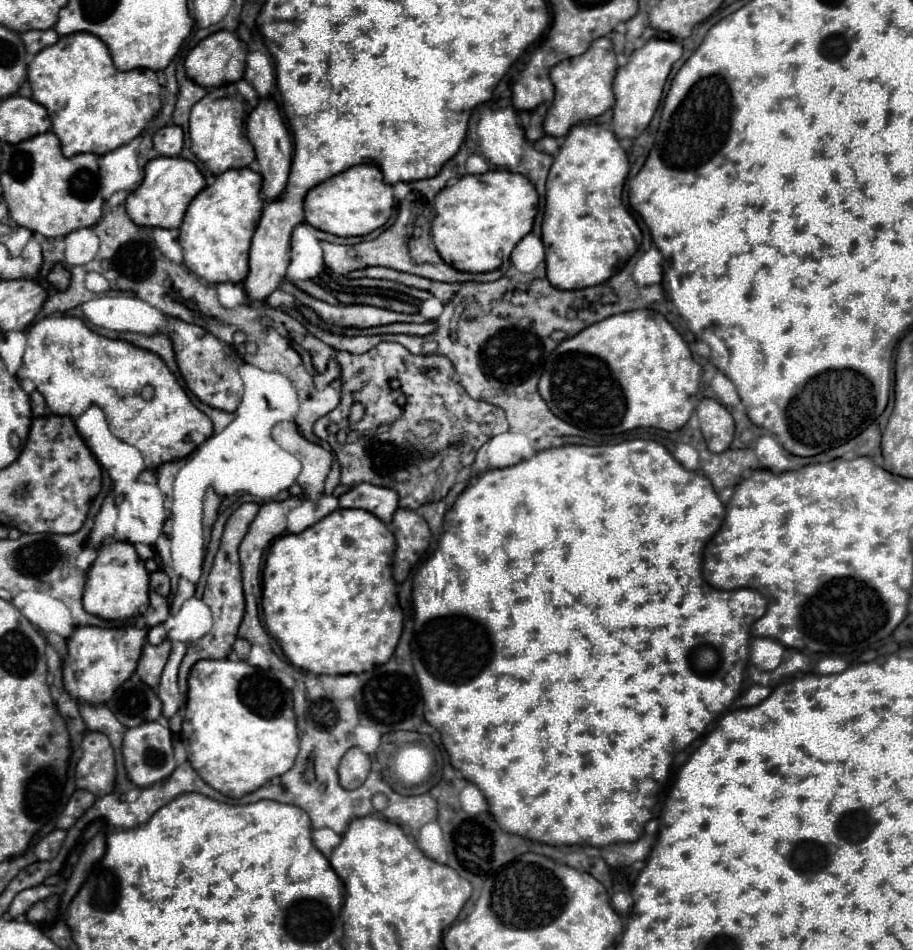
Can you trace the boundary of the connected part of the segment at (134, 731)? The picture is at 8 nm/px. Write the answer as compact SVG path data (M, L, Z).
M160 722L142 724L142 728L128 728L122 742L122 756L124 756L126 774L138 788L150 788L158 782L164 782L178 766L174 758L170 728Z

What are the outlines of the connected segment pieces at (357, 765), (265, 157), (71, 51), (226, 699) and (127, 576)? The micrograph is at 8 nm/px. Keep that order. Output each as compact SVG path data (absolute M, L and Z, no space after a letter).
M350 748L340 760L338 768L340 786L346 790L354 790L366 780L368 772L370 772L370 758L362 754L358 748Z
M270 98L260 100L258 108L250 114L250 120L246 124L246 134L248 134L248 140L254 144L256 158L260 162L260 174L264 178L262 182L264 198L268 200L282 198L288 184L290 164L292 164L292 138L290 138L289 130L286 130L283 116L280 116L276 104Z
M74 32L70 36L62 36L54 46L38 52L28 64L28 82L32 86L32 100L38 100L38 104L50 112L52 132L60 138L62 152L66 156L76 156L82 152L102 156L112 152L114 148L132 142L162 108L162 86L158 84L156 72L148 68L130 72L116 70L106 44L90 32Z
M200 660L190 670L188 686L188 704L180 736L188 762L206 784L230 798L242 798L294 766L298 754L298 732L292 698L270 670L254 668L242 660Z
M112 538L108 540L108 544L102 544L98 548L96 560L86 572L84 608L86 612L100 616L104 620L124 620L148 608L148 590L150 590L150 576L144 566L144 560L136 554L134 544Z

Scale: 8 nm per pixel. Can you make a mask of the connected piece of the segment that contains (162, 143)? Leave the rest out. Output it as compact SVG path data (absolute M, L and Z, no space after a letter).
M172 124L172 126L164 126L160 130L156 130L154 134L154 150L158 150L158 154L162 156L178 156L184 144L184 132L180 126Z

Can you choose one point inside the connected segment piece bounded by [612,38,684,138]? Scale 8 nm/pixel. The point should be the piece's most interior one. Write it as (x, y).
(638, 86)

